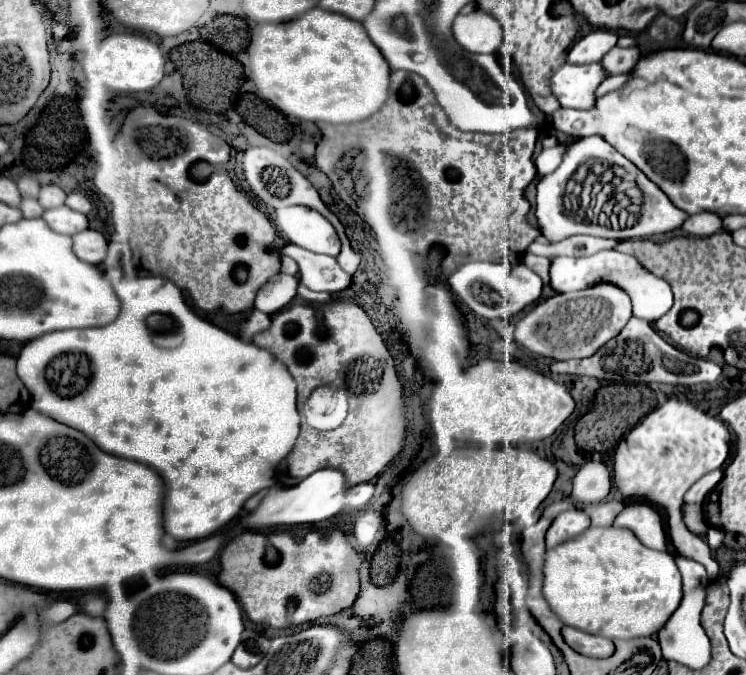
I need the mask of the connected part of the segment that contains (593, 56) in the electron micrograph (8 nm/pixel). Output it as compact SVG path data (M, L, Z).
M592 30L590 34L582 36L572 50L568 52L568 62L570 64L592 64L600 62L608 50L616 46L616 32L612 30Z

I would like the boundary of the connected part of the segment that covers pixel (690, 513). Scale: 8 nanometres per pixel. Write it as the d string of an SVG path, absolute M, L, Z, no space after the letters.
M684 504L682 512L684 512L684 522L690 528L690 532L694 532L698 536L700 534L706 534L706 526L702 522L702 516L698 514L700 510L696 510L696 504Z

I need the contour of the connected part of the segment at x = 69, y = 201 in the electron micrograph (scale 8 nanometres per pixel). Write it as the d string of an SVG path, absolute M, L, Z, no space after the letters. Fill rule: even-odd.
M72 192L72 194L68 194L68 198L66 198L66 206L72 208L72 210L76 210L76 212L82 212L82 214L88 214L88 212L92 210L92 204L90 204L88 198L86 198L84 194L80 194L80 192Z

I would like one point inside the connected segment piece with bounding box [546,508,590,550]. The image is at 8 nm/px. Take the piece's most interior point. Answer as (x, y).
(569, 524)

